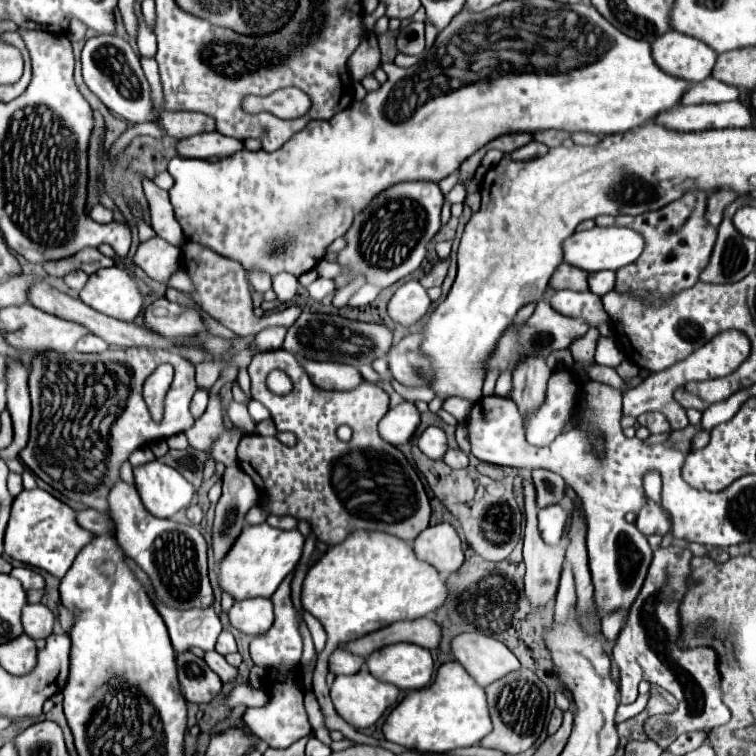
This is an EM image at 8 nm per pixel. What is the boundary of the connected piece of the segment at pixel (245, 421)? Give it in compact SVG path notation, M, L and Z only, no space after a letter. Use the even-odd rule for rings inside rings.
M231 401L229 407L227 407L227 415L233 421L233 425L241 427L245 433L255 433L257 423L251 419L251 415L249 415L249 411L247 411L245 405L241 405L237 401Z

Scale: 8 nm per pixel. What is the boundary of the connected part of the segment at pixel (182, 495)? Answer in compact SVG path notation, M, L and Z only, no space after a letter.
M155 461L133 469L135 489L149 513L167 519L177 511L187 509L195 487L173 467Z

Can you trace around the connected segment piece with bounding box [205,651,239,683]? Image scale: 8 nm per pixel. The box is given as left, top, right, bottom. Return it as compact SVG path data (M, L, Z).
M217 651L205 653L205 661L207 661L207 665L221 677L223 683L231 683L231 681L235 681L237 675L239 675L239 671L237 671L235 667L231 667L231 665L225 661L225 657L221 657Z

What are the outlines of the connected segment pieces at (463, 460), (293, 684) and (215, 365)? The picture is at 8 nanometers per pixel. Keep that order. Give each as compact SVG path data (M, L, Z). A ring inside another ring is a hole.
M449 449L443 457L443 461L451 467L451 469L465 469L469 465L469 457L467 453L463 453L461 449Z
M289 573L283 583L277 587L277 591L271 595L273 607L275 607L275 623L273 627L255 637L251 643L251 657L255 661L255 665L263 665L265 669L269 669L269 695L271 701L261 707L261 709L247 709L243 715L243 721L247 723L247 727L251 731L255 731L255 735L265 741L269 747L275 749L287 749L291 743L299 741L301 737L307 737L311 733L311 725L303 707L303 693L297 687L297 679L295 679L295 669L299 669L301 663L301 651L303 651L303 643L301 643L301 635L299 635L299 617L293 609L291 597L289 597L289 585L291 585L293 573Z
M211 361L211 363L203 363L197 367L197 385L203 389L211 389L213 383L217 381L221 371L221 363L219 361Z

